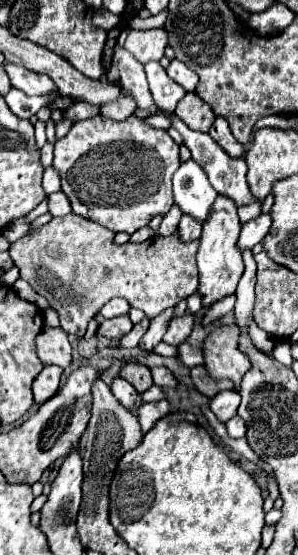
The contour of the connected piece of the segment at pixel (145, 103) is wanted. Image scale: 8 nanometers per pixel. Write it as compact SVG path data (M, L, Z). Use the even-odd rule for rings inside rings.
M118 47L114 49L114 63L120 69L120 85L130 91L138 103L138 107L142 109L150 109L152 113L160 113L152 101L152 95L148 91L148 83L146 83L146 73L144 73L144 65L140 61L136 61L126 49Z

